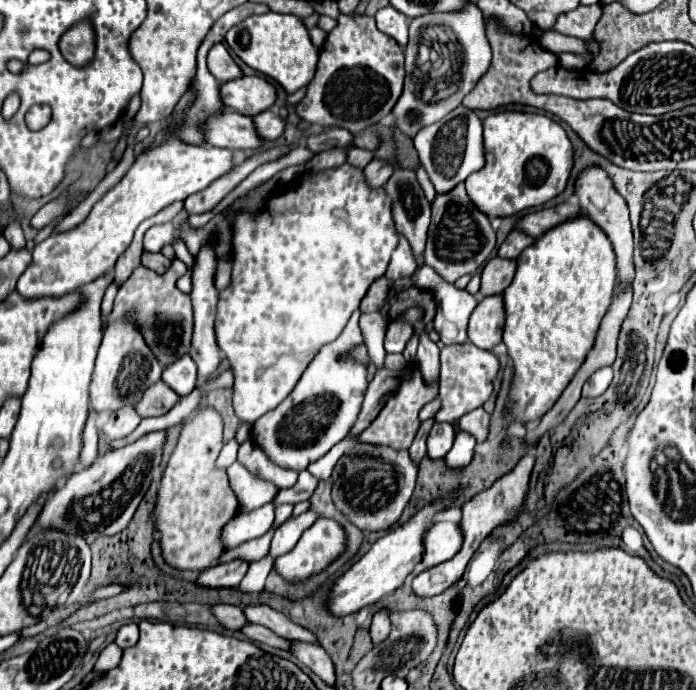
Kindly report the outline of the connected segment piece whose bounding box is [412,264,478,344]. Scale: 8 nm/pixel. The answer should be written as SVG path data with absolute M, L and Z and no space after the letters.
M422 264L412 274L416 286L432 290L438 312L434 318L434 330L440 334L444 344L462 344L468 340L468 318L478 306L478 298L466 290L456 288L454 284L442 280L430 266Z

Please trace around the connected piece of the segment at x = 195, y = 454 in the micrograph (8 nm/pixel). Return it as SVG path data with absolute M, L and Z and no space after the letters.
M202 408L182 430L176 450L170 456L170 462L164 470L164 476L158 486L158 498L154 506L154 526L156 526L156 538L160 536L162 552L168 564L184 570L202 570L208 568L214 560L218 560L224 552L220 542L220 530L222 526L236 514L238 502L234 492L228 486L228 476L224 470L214 468L214 460L218 458L222 450L222 418L218 418L218 412L212 408Z

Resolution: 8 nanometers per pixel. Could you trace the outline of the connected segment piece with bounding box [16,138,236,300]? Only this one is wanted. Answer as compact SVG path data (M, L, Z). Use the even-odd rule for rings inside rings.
M170 138L162 146L136 158L126 176L108 190L102 200L96 202L88 218L66 232L52 234L44 242L34 246L32 264L18 280L16 292L26 298L60 298L78 290L80 286L94 282L102 274L114 270L116 258L128 248L138 224L172 202L184 202L190 194L206 190L214 180L222 178L234 168L230 150L216 146L190 146Z

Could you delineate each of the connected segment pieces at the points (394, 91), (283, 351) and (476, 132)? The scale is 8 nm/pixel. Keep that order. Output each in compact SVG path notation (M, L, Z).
M340 14L338 26L328 34L318 60L318 70L308 84L308 92L304 100L296 106L296 112L302 120L310 124L320 124L324 128L346 128L352 134L360 132L368 126L378 124L384 116L390 114L392 106L396 104L402 82L404 82L406 70L404 70L404 52L398 46L398 42L392 36L386 36L376 28L376 20L366 14Z
M348 164L318 174L306 172L298 186L274 190L258 216L236 218L234 280L226 292L220 292L216 340L234 370L234 412L240 422L254 424L292 392L314 352L340 336L368 286L386 272L396 242L392 204L384 188L366 188L362 170Z
M458 106L440 122L422 128L422 132L418 132L418 136L414 138L414 148L436 192L448 192L448 188L454 188L454 184L464 182L470 172L482 168L482 122L474 110Z

